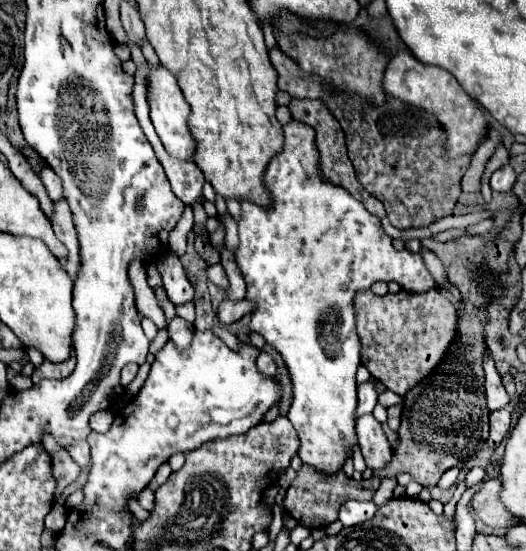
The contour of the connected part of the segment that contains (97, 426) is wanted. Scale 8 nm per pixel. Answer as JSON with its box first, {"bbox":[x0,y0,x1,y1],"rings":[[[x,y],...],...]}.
{"bbox":[90,410,114,432],"rings":[[[108,410],[96,412],[96,414],[92,414],[92,418],[90,418],[90,426],[92,426],[94,432],[108,432],[108,428],[112,426],[112,420],[114,420],[112,412],[108,412]]]}

